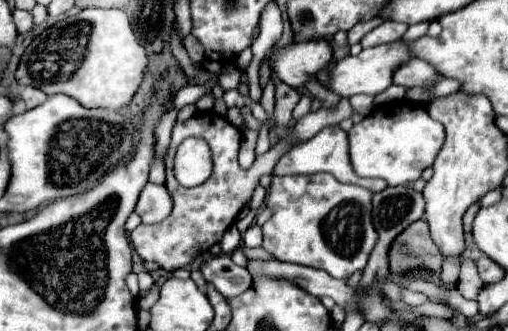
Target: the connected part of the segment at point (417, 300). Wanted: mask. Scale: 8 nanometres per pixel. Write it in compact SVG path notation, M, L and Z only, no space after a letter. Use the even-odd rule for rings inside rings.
M401 290L401 302L409 304L409 306L421 306L427 302L427 296L413 292L413 290Z

